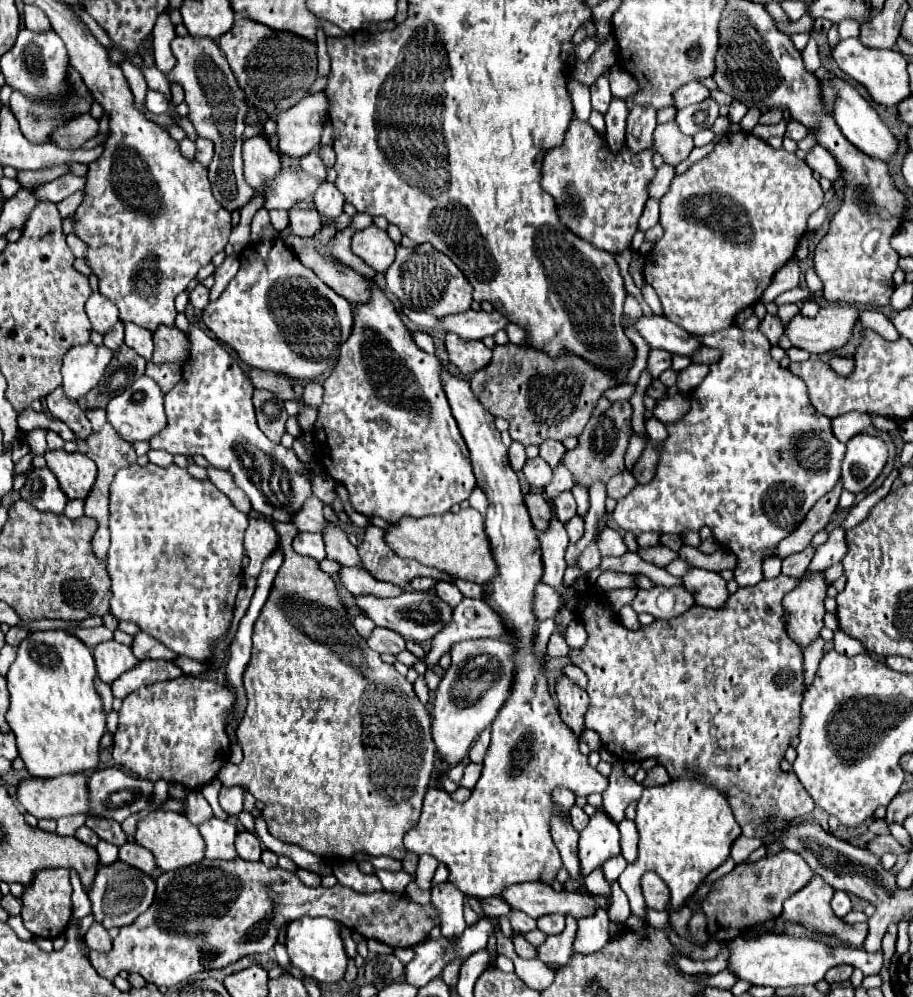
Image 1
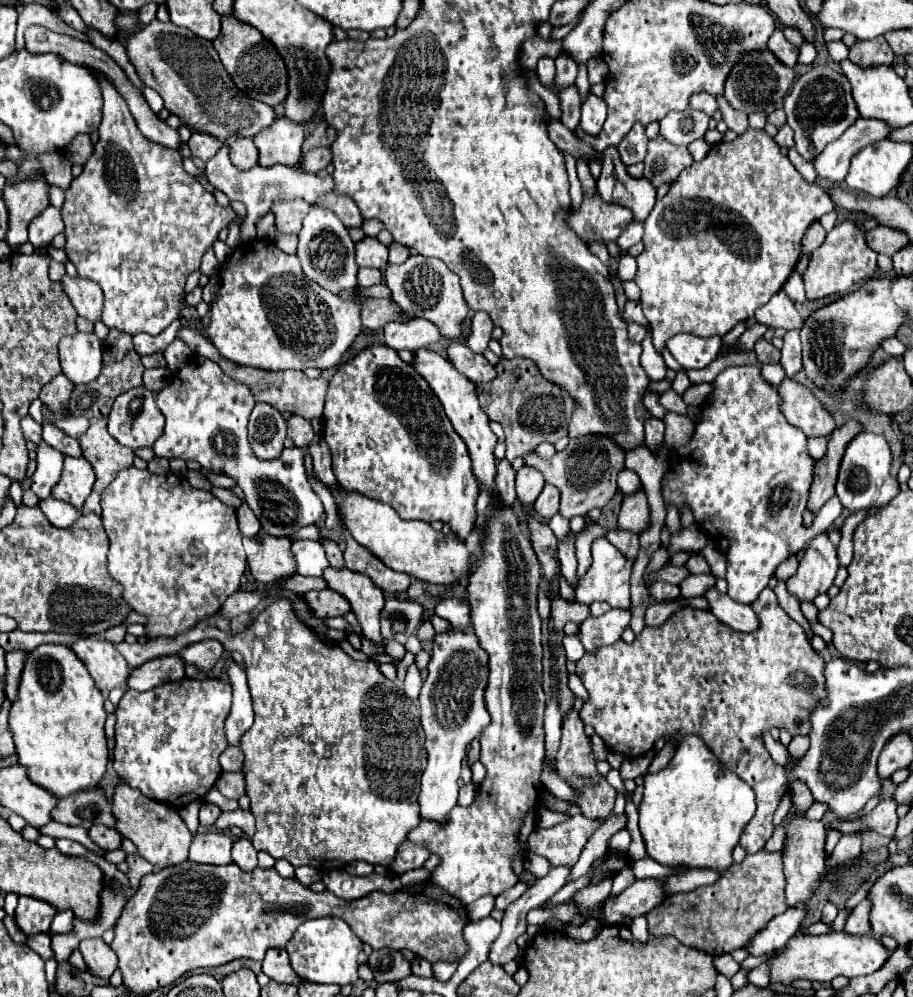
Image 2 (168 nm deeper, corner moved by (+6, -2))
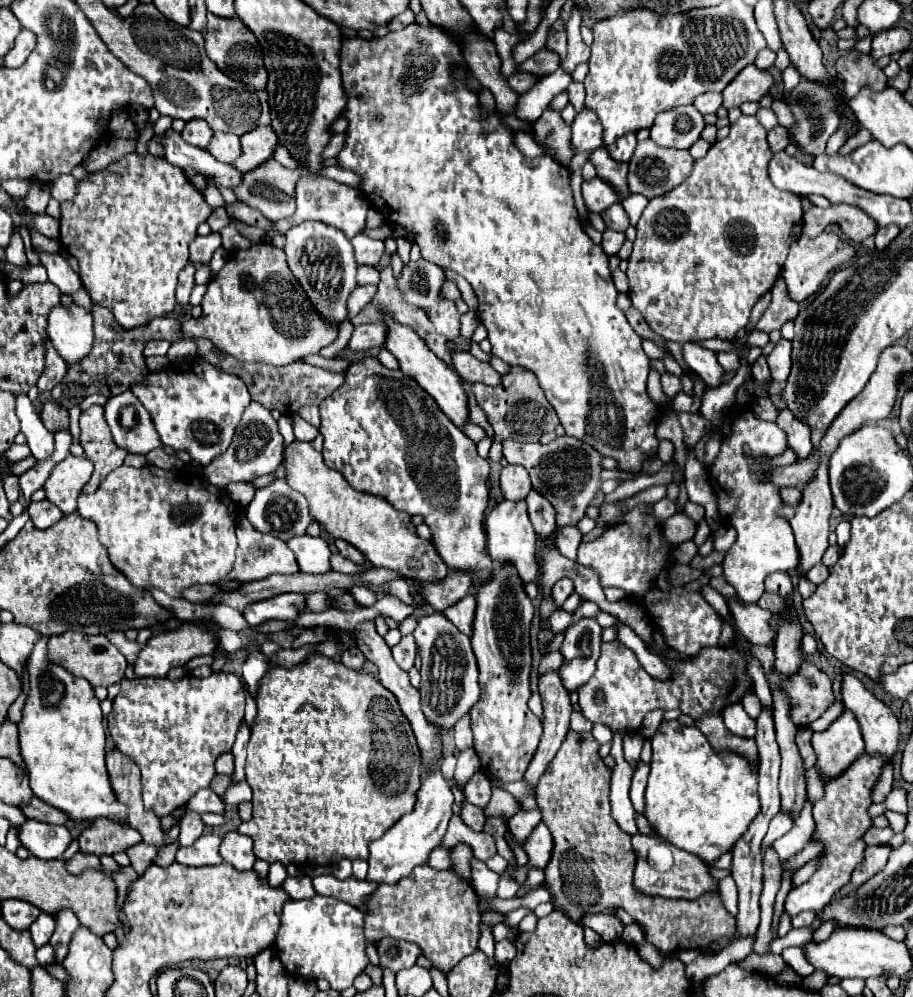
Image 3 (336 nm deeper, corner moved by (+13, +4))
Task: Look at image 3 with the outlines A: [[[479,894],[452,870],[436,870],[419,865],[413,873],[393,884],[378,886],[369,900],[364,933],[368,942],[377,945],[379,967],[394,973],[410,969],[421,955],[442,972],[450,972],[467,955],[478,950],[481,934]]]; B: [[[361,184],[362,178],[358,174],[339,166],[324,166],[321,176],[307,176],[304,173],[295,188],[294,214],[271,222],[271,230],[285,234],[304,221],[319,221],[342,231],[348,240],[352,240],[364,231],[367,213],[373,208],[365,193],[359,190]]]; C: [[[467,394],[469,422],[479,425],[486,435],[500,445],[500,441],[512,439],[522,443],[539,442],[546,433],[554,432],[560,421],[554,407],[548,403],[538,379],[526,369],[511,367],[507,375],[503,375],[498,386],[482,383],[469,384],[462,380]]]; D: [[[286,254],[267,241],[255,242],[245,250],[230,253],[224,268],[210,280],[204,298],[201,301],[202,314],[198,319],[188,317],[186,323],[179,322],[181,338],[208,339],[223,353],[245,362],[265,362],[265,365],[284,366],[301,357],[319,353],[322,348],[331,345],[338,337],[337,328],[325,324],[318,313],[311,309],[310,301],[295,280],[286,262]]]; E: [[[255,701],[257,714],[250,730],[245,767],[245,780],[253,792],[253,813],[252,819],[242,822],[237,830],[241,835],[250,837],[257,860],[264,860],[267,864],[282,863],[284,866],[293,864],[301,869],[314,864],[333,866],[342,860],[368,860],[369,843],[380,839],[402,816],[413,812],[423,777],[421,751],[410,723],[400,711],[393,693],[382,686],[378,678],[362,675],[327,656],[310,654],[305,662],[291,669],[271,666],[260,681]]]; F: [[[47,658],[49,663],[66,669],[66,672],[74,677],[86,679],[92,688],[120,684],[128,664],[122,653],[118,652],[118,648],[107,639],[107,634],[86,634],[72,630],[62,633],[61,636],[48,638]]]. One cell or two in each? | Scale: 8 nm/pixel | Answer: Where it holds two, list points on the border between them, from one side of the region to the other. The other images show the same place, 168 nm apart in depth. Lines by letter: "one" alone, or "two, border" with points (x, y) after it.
A: two, border (376, 943), (383, 936), (393, 936), (415, 942), (423, 954)
B: two, border (321, 176), (323, 175), (358, 189)
C: two, border (470, 385), (477, 405), (485, 413), (493, 429), (493, 439)
D: one
E: one
F: one

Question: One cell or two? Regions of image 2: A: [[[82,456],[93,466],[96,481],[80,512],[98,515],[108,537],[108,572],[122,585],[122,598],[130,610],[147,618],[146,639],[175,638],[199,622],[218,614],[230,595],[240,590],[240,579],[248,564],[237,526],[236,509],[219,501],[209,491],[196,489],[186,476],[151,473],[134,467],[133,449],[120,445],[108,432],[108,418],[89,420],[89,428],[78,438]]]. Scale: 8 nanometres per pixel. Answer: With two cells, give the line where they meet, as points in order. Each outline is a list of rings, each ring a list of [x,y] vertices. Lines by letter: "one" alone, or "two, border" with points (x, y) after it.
A: two, border (133, 466), (124, 467), (102, 491), (99, 503), (101, 507), (100, 515)

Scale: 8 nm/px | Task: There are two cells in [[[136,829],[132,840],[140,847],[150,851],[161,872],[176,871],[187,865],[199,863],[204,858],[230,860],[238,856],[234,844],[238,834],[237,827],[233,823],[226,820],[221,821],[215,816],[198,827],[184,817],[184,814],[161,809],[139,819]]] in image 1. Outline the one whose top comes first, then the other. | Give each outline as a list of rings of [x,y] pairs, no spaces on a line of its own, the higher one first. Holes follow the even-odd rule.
[[[156,810],[147,817],[137,821],[136,833],[132,840],[140,847],[147,849],[155,859],[161,872],[176,871],[187,865],[199,863],[205,858],[205,843],[197,825],[194,825],[184,814],[173,811]]]
[[[212,817],[198,827],[205,843],[205,858],[211,860],[235,859],[235,839],[238,834],[237,827],[229,821],[221,821],[218,817]]]

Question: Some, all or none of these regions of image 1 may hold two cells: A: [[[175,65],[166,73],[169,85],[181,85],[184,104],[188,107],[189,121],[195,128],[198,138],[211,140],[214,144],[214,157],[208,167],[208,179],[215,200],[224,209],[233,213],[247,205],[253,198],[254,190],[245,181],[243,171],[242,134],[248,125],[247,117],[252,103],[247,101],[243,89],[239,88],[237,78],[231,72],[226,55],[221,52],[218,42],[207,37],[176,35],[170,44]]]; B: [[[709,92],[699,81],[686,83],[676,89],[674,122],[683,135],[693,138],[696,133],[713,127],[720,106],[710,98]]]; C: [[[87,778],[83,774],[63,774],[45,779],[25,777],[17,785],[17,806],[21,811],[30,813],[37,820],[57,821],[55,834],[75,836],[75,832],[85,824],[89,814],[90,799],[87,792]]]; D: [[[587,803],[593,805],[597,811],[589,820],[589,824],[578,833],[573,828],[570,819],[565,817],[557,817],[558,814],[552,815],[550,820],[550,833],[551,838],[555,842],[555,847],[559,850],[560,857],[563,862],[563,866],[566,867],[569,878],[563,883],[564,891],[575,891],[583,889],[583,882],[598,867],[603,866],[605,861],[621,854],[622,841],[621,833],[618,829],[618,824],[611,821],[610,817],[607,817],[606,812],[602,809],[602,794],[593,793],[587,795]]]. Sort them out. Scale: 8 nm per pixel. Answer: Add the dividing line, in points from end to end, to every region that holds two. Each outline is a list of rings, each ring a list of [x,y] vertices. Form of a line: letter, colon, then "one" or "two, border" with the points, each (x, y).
A: one
B: two, border (709, 98), (704, 98), (696, 103), (677, 109)
C: two, border (86, 816), (83, 813), (76, 813), (59, 817), (56, 820)
D: two, border (580, 833), (577, 841), (579, 870), (576, 876), (570, 876)

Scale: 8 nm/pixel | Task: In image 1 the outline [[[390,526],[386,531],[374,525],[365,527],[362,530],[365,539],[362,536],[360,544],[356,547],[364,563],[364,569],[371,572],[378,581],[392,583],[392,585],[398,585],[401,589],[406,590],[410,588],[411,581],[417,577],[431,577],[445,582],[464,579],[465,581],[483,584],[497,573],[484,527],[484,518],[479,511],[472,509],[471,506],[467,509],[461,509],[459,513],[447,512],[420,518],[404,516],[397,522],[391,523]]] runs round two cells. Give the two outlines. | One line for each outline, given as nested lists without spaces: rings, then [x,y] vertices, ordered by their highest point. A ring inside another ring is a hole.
[[[472,507],[461,509],[459,513],[440,513],[426,517],[404,516],[391,523],[385,531],[385,543],[398,557],[418,561],[420,565],[434,567],[442,573],[483,584],[497,573],[497,567],[481,513]]]
[[[369,525],[362,530],[362,534],[365,534],[365,539],[362,536],[356,548],[364,563],[364,569],[371,572],[378,581],[392,583],[406,590],[417,577],[431,577],[445,582],[454,580],[454,577],[434,567],[426,567],[418,561],[398,557],[385,543],[385,530]]]

